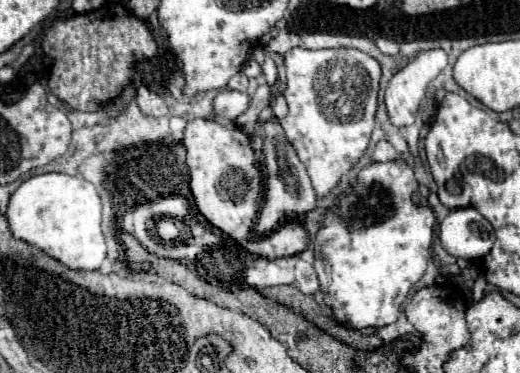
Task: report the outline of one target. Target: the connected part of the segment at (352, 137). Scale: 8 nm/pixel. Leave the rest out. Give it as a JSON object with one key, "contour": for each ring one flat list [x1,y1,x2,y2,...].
{"contour":[[293,48,285,54,287,88,283,92,289,112,285,118,269,118,285,130,287,142,305,164,317,198,325,198,339,186,341,178,365,154,377,110,381,68,359,50,305,50]]}

